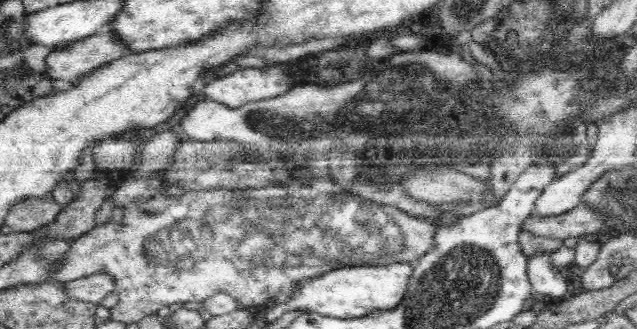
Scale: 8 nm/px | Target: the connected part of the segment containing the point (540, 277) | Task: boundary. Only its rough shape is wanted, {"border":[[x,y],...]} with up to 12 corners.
{"border":[[552,253],[529,258],[535,294],[563,300],[568,281],[551,264]]}

